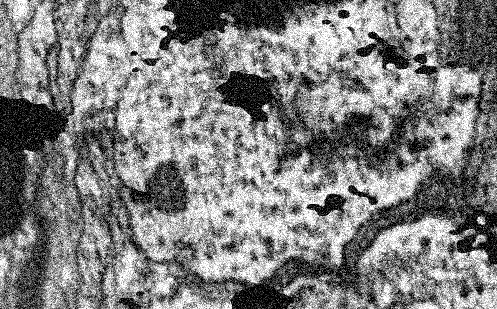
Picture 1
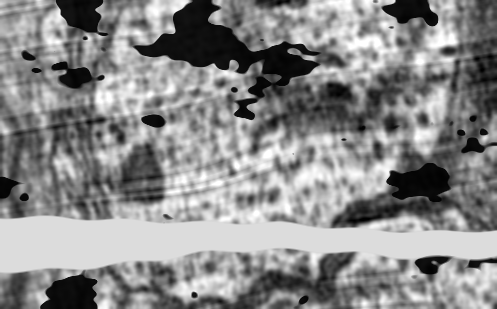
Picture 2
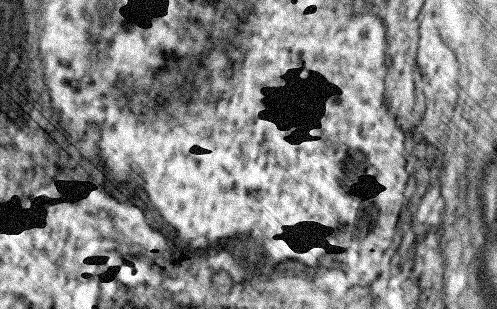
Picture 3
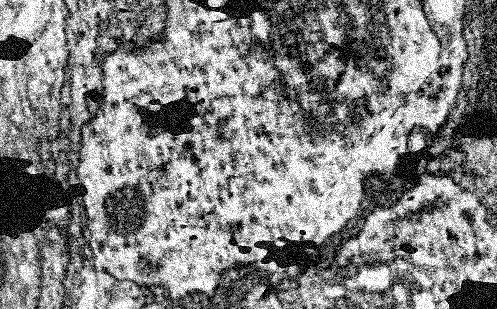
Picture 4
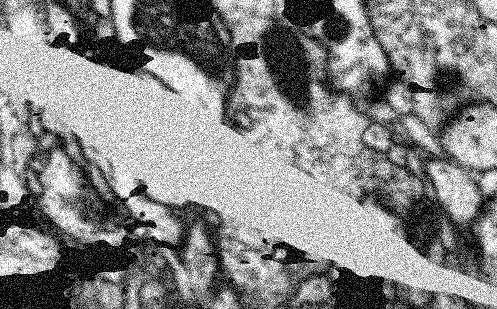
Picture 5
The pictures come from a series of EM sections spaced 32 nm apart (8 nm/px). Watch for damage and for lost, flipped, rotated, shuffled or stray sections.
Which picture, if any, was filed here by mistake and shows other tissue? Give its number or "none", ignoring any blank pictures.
5

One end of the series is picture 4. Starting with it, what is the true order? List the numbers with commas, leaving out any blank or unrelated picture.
4, 3, 2, 1

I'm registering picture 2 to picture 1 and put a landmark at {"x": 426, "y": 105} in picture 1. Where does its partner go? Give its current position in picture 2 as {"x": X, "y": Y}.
{"x": 403, "y": 82}

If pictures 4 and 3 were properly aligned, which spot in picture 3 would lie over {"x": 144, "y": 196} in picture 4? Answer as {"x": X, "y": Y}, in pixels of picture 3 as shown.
{"x": 342, "y": 162}

